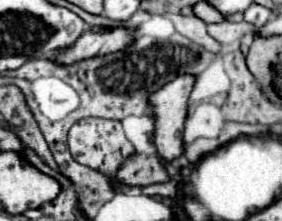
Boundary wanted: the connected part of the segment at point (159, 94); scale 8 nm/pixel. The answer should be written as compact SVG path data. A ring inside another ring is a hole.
M180 74L150 96L150 110L154 118L154 146L164 162L180 158L182 130L188 112L188 98L196 84L194 74Z

